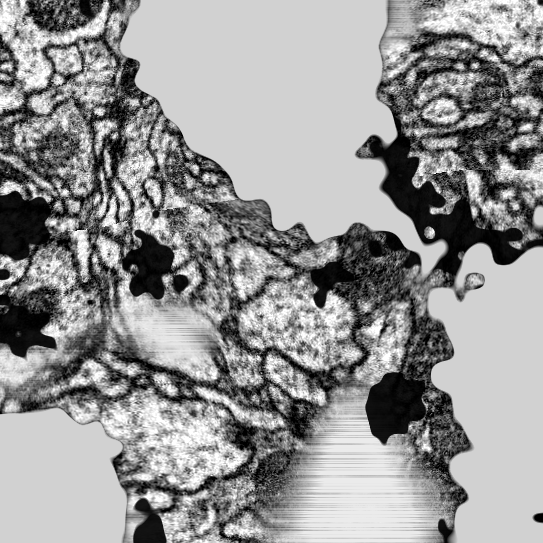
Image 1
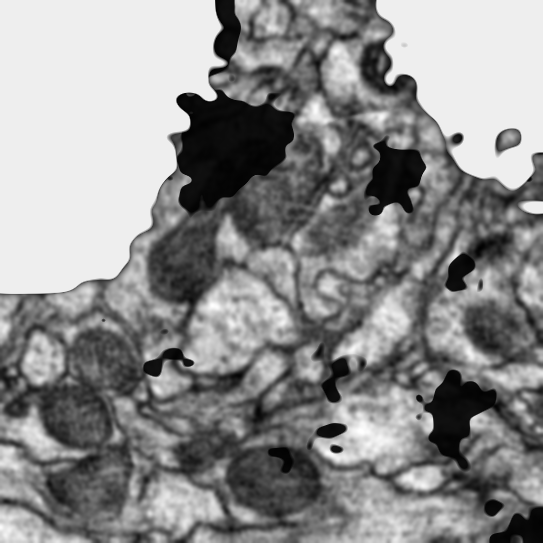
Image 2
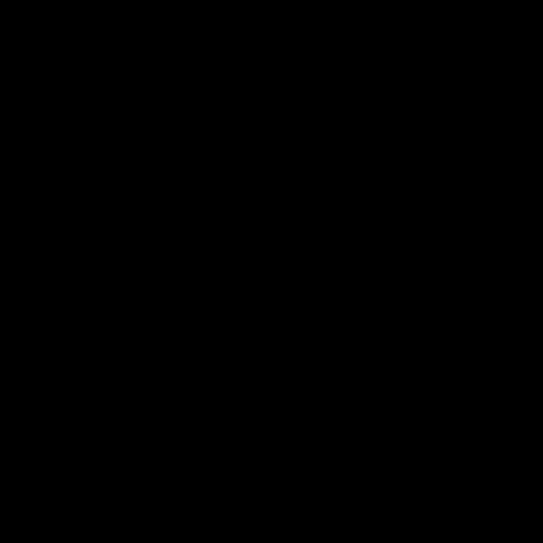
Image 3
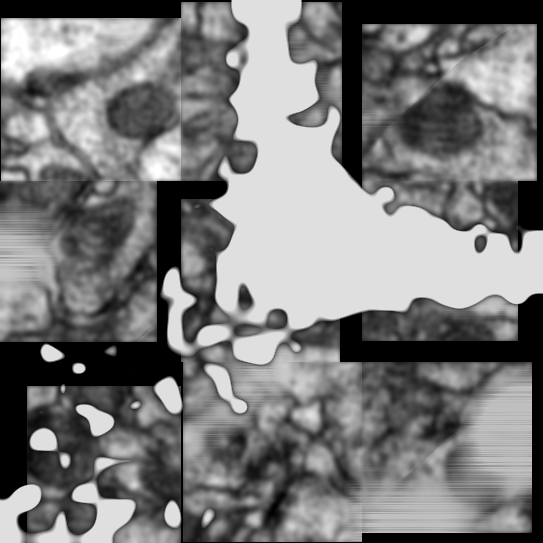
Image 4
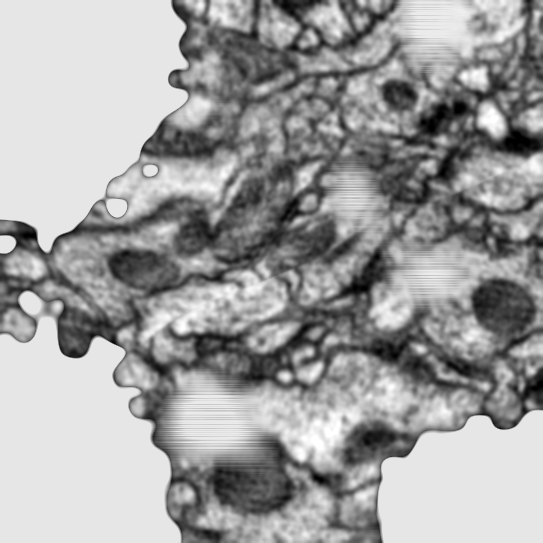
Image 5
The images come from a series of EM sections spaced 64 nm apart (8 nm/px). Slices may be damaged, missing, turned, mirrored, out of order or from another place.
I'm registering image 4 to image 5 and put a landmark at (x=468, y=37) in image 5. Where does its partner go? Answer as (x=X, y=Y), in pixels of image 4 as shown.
(x=301, y=373)

